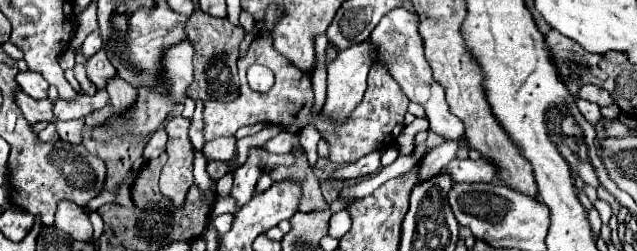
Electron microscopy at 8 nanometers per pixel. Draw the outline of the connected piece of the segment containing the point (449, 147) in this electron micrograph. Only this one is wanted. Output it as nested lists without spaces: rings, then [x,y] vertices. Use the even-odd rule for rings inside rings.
[[[448,141],[448,143],[442,143],[438,147],[434,147],[432,151],[428,151],[422,161],[420,161],[420,173],[418,173],[418,181],[424,181],[424,179],[430,179],[434,175],[440,173],[440,169],[450,163],[450,159],[456,157],[456,151],[458,151],[460,143],[454,143],[454,141]]]

